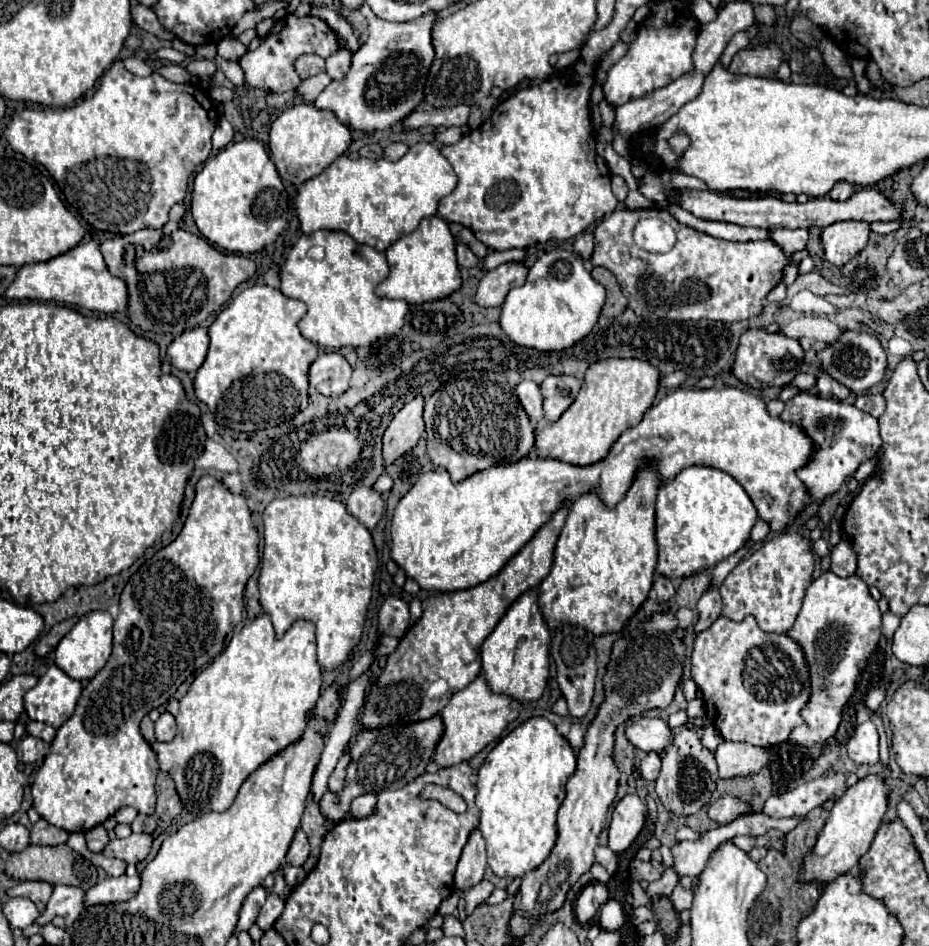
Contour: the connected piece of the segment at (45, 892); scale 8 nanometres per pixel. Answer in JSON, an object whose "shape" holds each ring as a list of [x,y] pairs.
{"shape":[[[42,880],[40,882],[20,882],[12,890],[8,890],[6,896],[26,896],[42,912],[46,908],[46,902],[52,896],[52,890],[54,890],[54,886],[48,882],[42,882]]]}

